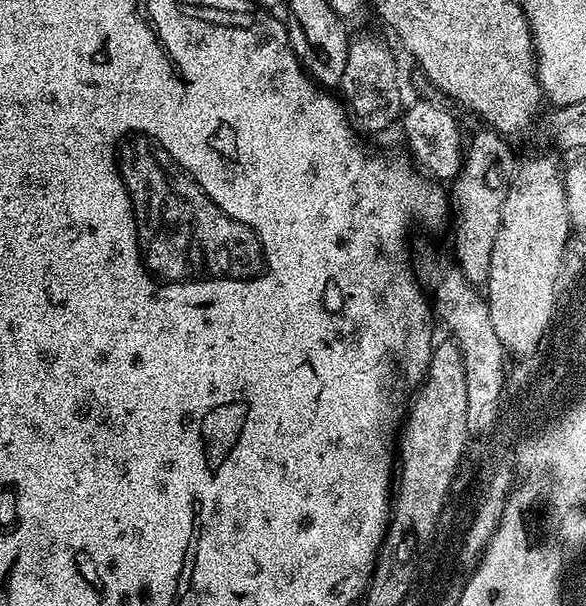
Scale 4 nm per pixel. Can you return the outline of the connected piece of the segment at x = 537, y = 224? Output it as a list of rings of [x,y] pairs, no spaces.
[[[536,155],[515,168],[502,199],[500,228],[490,253],[490,273],[486,284],[491,324],[505,352],[531,351],[534,337],[546,326],[548,307],[552,307],[552,279],[556,279],[556,263],[560,263],[564,243],[564,176],[562,163],[552,155]]]

